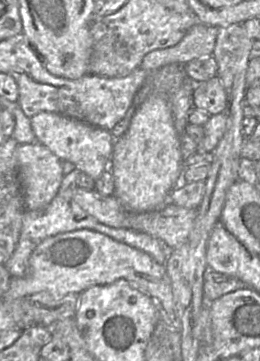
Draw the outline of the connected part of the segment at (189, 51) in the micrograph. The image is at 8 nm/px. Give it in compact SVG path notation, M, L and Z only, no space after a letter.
M197 23L176 45L146 54L140 68L153 72L168 64L185 64L193 59L211 56L217 33L217 27Z

